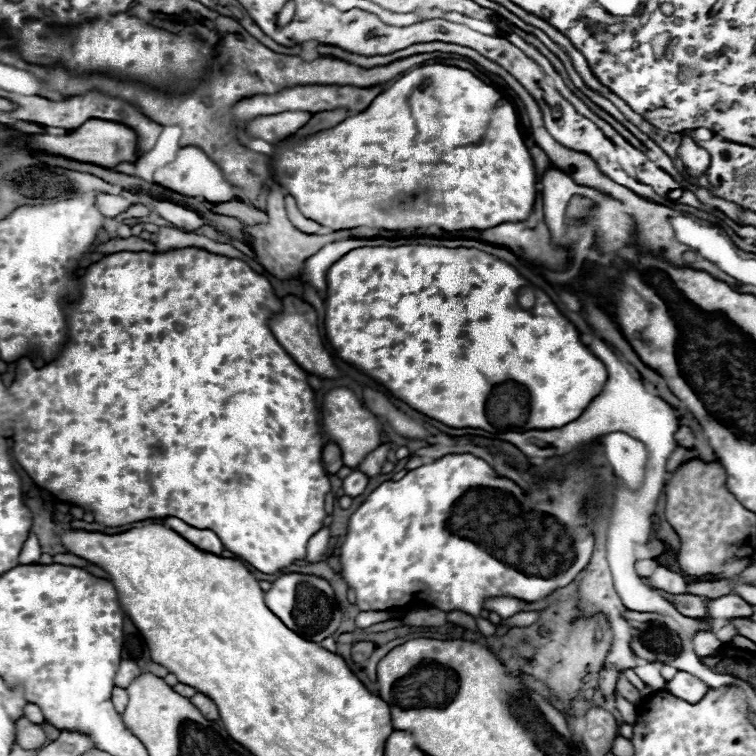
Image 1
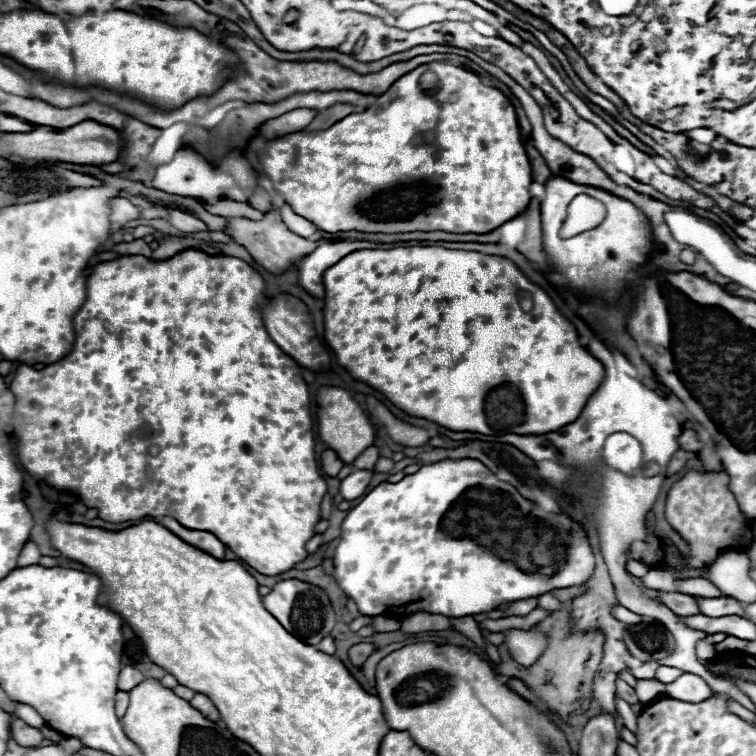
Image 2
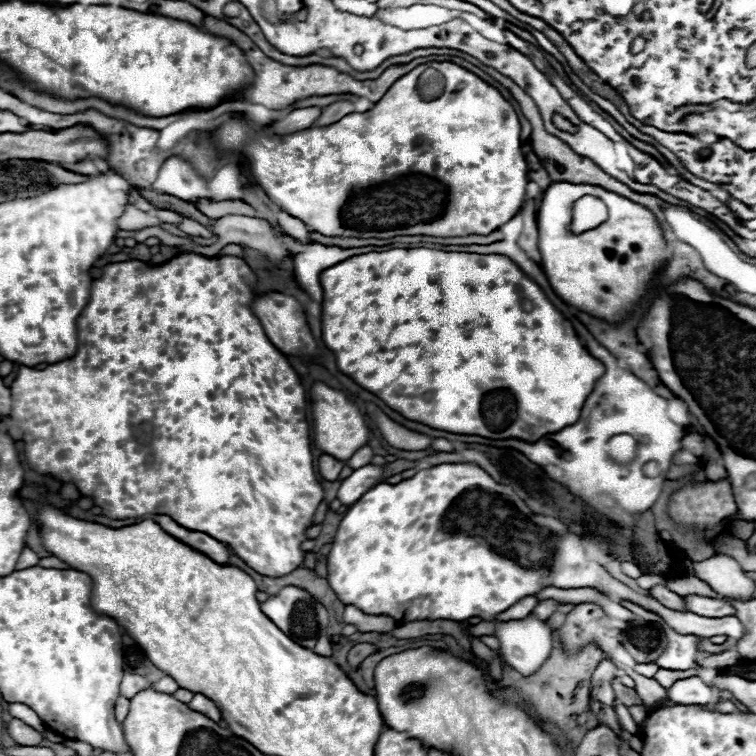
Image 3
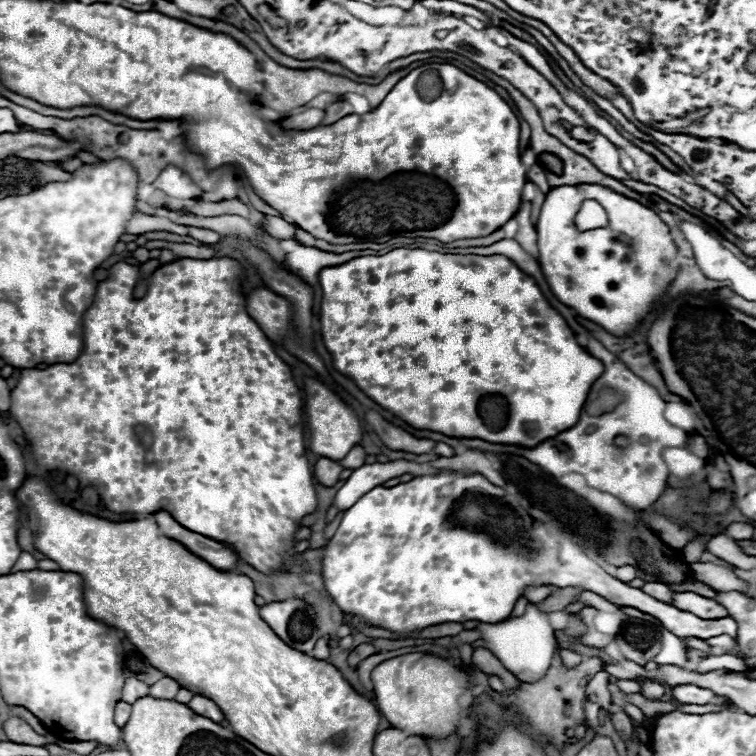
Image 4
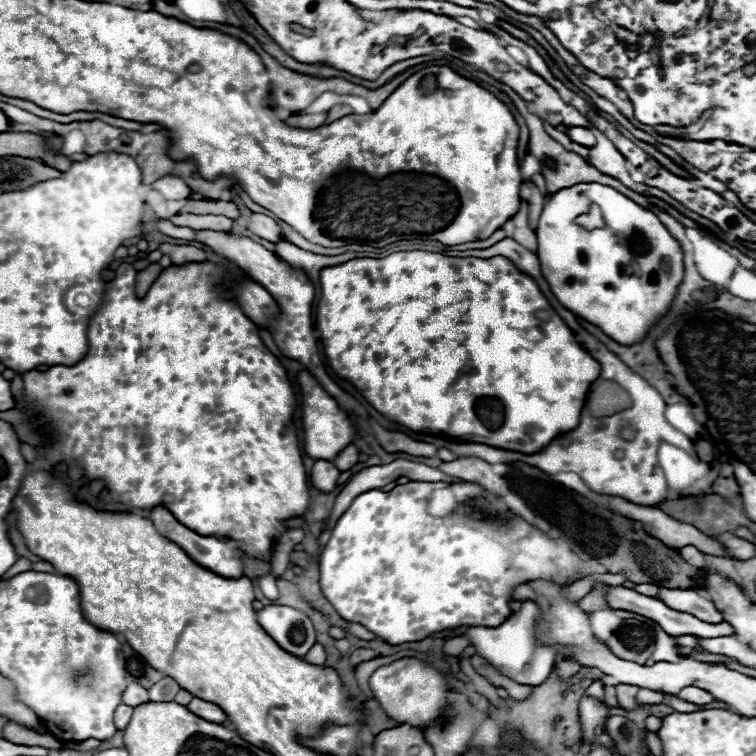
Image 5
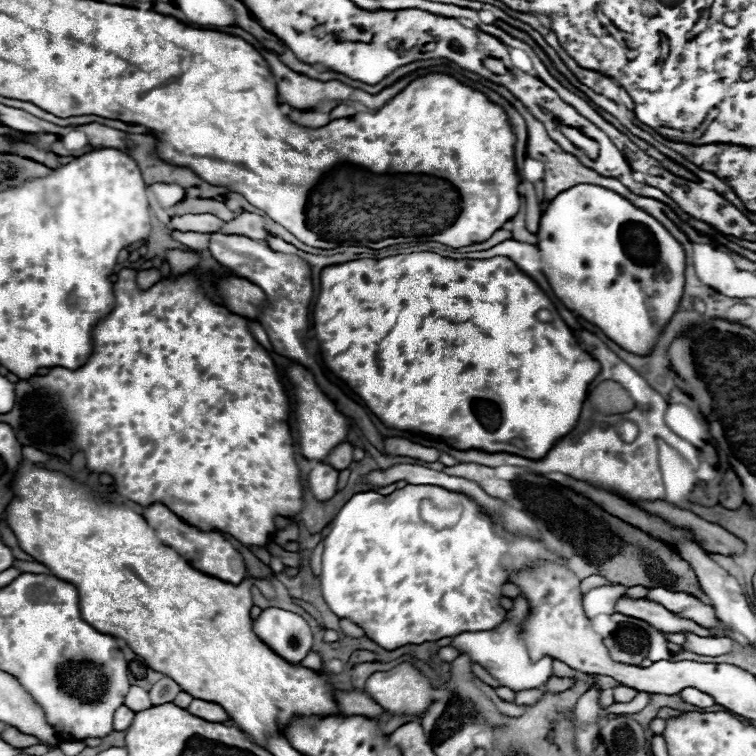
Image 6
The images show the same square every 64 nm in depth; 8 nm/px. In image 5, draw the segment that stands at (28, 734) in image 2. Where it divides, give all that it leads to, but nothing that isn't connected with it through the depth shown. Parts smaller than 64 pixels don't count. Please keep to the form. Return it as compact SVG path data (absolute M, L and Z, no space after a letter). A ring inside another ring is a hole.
M6 722L4 738L22 746L44 746L44 748L62 748L62 744L52 734L38 734L18 722Z

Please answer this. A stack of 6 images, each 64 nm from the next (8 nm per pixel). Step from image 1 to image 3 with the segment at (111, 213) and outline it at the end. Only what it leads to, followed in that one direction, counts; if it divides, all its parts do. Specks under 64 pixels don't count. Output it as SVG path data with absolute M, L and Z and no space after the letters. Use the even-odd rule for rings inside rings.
M124 206L124 212L122 216L118 218L118 226L122 230L140 230L140 228L148 228L148 226L156 226L160 224L162 220L154 218L154 216L148 216L146 212L134 208L134 206Z

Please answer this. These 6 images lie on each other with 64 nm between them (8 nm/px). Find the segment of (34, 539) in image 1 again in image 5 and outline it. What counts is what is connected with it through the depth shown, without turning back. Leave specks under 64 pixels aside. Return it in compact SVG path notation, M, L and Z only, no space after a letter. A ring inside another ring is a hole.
M18 558L16 564L14 564L2 578L12 578L12 576L16 576L18 572L28 572L30 568L32 568L32 562L30 562L28 558Z

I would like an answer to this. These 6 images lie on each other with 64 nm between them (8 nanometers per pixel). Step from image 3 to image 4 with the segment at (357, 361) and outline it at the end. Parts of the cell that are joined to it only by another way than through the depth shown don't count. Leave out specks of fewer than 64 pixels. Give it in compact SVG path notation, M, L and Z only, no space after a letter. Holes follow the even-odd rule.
M396 248L384 256L358 256L344 264L330 266L320 272L322 286L322 304L320 304L320 330L322 340L328 352L332 354L334 368L348 378L372 400L376 400L382 408L400 416L414 428L428 428L434 432L442 432L446 436L458 438L482 438L488 442L500 444L520 444L520 446L536 446L542 438L550 438L558 434L558 430L566 430L566 426L574 426L578 422L580 410L588 398L588 392L596 378L602 376L602 362L594 356L586 354L582 346L578 346L574 332L568 328L566 320L550 308L538 284L524 274L510 258L506 256L476 256L476 254L440 254L422 248Z

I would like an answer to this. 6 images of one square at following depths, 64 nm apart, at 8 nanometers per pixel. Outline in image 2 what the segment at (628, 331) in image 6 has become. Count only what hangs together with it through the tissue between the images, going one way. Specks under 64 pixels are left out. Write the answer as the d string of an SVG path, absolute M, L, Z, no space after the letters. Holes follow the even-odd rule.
M550 176L544 186L546 186L546 194L540 204L544 248L550 256L554 270L564 276L560 286L570 290L576 296L600 296L606 302L622 296L630 278L634 276L634 270L640 264L644 264L648 258L648 252L652 246L652 234L648 228L648 220L640 214L640 210L634 204L610 192L604 192L600 188L592 190L590 186L574 184L562 176ZM588 190L592 190L594 198L606 206L604 222L578 236L560 238L560 228L566 220L566 210L568 210L570 200L578 194L588 194Z

